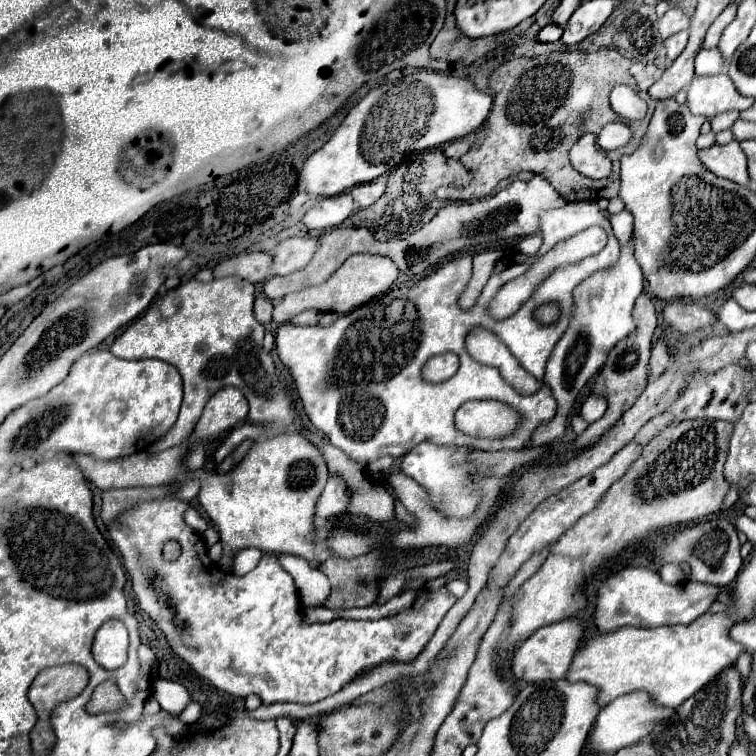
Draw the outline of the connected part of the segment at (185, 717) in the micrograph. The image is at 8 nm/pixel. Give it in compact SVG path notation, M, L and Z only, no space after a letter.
M192 701L192 703L180 713L180 721L182 721L184 725L194 725L194 723L200 719L200 715L202 715L202 707L200 707L200 703Z

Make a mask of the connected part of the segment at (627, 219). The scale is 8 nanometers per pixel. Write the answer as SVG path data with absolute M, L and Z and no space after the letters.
M620 211L610 215L610 223L612 223L612 231L618 237L620 243L626 243L632 239L632 213L630 211Z

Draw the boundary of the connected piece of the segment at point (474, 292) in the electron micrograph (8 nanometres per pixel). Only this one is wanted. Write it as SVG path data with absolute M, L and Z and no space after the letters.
M486 251L474 257L474 275L472 281L468 283L466 291L460 297L460 305L462 307L472 307L472 303L476 303L476 297L480 295L480 289L484 287L484 283L488 281L496 261L502 257L500 251Z

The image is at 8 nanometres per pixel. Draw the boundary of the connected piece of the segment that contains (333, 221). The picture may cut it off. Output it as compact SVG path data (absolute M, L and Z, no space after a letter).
M342 193L342 195L320 199L312 209L308 209L302 221L308 229L330 229L346 221L352 213L354 213L352 195Z

